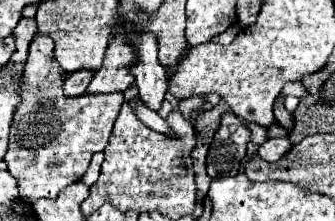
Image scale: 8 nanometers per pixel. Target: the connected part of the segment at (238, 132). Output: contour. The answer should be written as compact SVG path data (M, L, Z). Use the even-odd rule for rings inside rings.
M227 113L221 121L219 131L207 153L207 175L211 179L233 177L239 173L239 163L245 157L245 147L249 143L251 131L243 125L239 117Z

